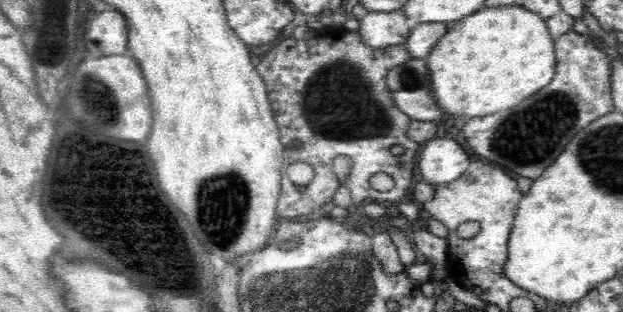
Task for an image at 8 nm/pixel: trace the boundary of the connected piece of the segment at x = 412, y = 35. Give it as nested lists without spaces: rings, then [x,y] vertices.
[[[424,22],[411,28],[405,47],[412,57],[426,58],[439,38],[449,30],[448,22]]]

